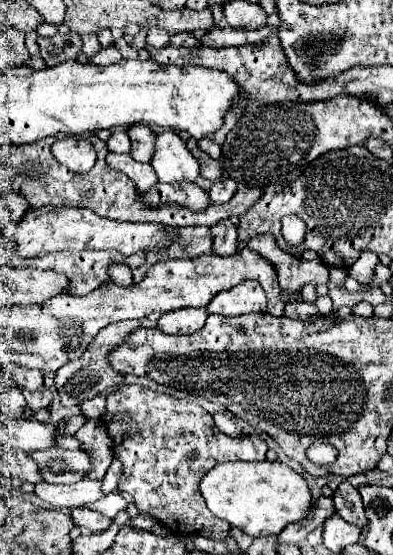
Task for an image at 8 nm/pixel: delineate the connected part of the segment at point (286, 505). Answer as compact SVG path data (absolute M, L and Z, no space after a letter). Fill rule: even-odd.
M228 462L218 464L204 474L200 482L202 498L208 510L240 528L252 538L280 534L288 524L300 522L310 510L310 490L300 474L282 462Z

